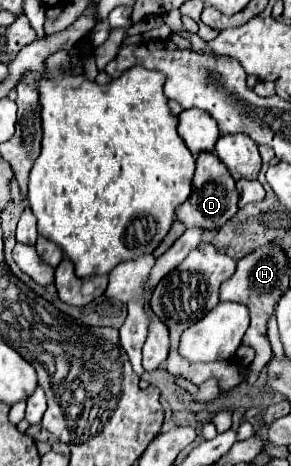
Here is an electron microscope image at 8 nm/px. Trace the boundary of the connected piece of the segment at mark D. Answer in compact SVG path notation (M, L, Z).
M201 152L197 156L197 168L193 176L193 192L191 196L177 208L175 218L185 224L185 228L203 228L203 230L215 230L221 228L233 214L237 212L237 200L239 194L235 190L235 180L231 178L227 166L213 154L213 152Z

